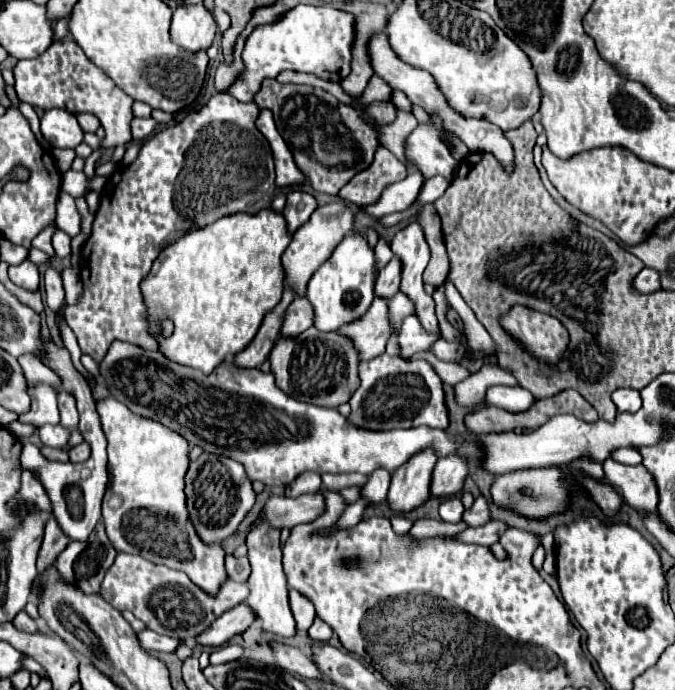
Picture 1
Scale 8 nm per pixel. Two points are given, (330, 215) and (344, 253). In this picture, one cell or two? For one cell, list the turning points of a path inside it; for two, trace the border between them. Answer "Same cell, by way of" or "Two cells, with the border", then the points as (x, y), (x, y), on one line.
Two cells, with the border (305, 296), (308, 281), (311, 279), (314, 271), (330, 258), (334, 249), (352, 231)

